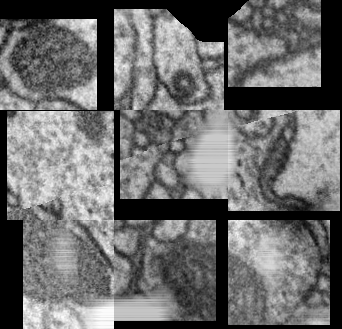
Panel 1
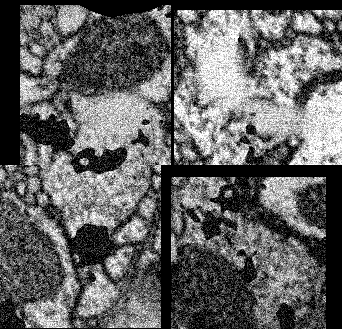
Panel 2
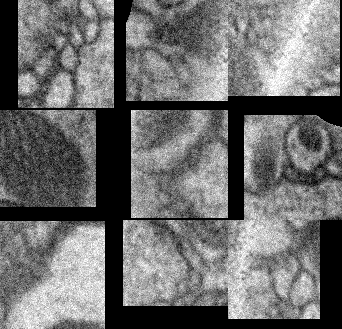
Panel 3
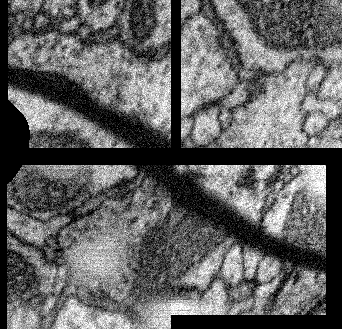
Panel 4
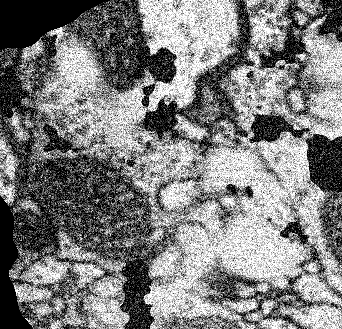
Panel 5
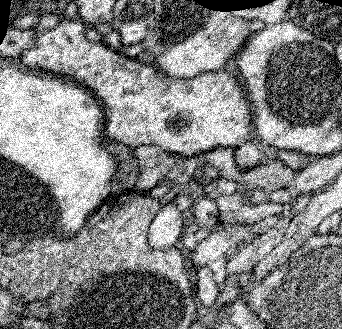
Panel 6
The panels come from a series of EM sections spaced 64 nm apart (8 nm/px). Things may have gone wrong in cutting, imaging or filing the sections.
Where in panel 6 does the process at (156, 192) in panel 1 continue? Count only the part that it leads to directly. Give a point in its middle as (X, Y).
(213, 253)

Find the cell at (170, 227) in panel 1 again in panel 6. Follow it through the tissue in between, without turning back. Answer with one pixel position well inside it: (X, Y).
(165, 229)

